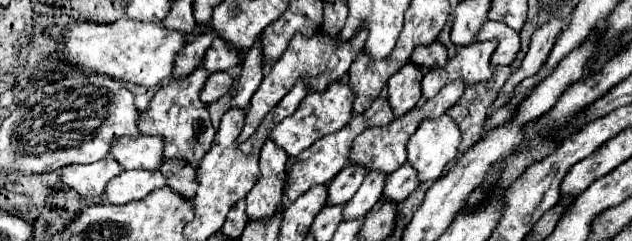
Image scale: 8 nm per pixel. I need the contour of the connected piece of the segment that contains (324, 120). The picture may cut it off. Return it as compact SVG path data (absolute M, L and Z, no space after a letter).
M336 81L334 85L330 85L326 93L322 93L322 97L318 97L318 93L310 93L310 97L304 97L300 107L290 117L280 121L274 127L274 131L268 135L268 139L274 141L278 147L282 147L290 157L296 157L312 143L316 143L320 137L342 129L352 117L352 103L354 103L354 91L346 83Z

